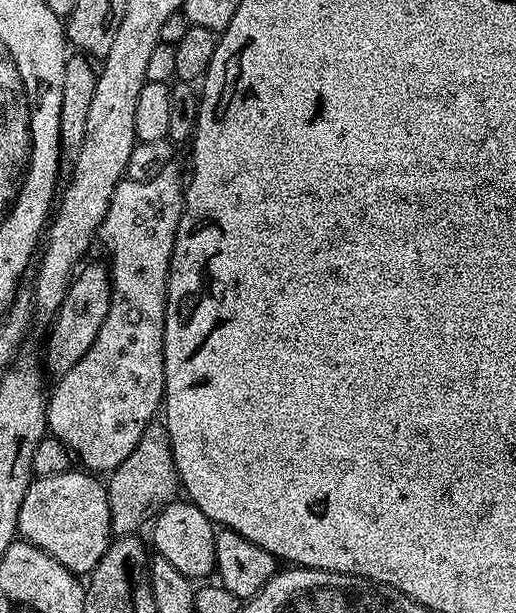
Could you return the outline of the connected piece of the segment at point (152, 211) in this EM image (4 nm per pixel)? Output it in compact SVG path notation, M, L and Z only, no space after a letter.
M171 164L168 168L164 168L164 172L160 172L160 176L156 176L152 180L144 180L143 182L132 182L123 180L119 182L116 192L112 192L112 200L108 204L108 212L102 221L100 231L100 242L106 245L106 250L110 253L110 262L108 261L108 269L110 272L110 283L114 291L112 292L112 304L108 308L108 316L104 320L103 326L100 328L100 336L96 336L96 340L92 344L92 348L88 348L88 352L84 352L82 359L72 367L72 369L61 375L57 379L58 390L50 390L48 401L46 403L46 425L49 433L57 438L63 446L70 449L71 455L76 456L83 462L81 465L87 471L99 472L98 470L106 470L112 472L120 464L124 464L124 460L128 460L128 456L132 452L132 448L136 448L136 444L140 440L140 436L146 431L147 426L155 421L157 412L164 402L164 391L166 389L166 377L164 376L164 324L166 323L166 279L170 277L170 257L174 251L174 241L176 240L176 232L180 224L180 216L182 215L182 204L184 201L184 174L177 170L177 165Z

